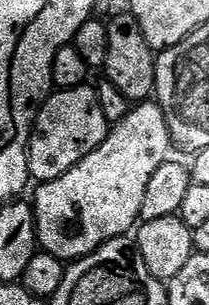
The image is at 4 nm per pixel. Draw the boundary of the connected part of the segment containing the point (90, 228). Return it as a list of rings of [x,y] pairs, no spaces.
[[[140,102],[122,118],[122,122],[111,125],[106,139],[94,151],[86,154],[78,166],[66,170],[53,180],[45,180],[39,185],[34,199],[36,214],[36,238],[43,251],[54,254],[59,260],[75,262],[98,250],[108,240],[119,240],[127,237],[137,227],[142,210],[142,198],[146,186],[158,170],[170,159],[174,145],[172,135],[166,126],[166,118],[160,105],[155,102]]]

